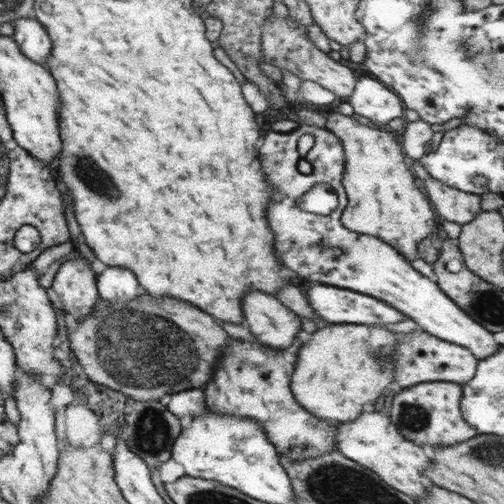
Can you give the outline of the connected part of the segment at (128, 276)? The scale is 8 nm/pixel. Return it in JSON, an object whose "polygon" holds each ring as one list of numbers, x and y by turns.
{"polygon":[[106,266,97,275,97,291,100,300,110,302,128,302,142,294,135,274,121,266]]}

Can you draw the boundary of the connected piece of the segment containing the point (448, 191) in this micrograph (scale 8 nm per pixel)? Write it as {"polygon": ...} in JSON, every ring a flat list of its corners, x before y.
{"polygon":[[432,177,425,179,424,188,441,220,463,225,483,210,481,194,462,192]]}

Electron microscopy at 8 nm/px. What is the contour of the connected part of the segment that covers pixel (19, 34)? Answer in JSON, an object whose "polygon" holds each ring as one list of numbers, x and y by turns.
{"polygon":[[35,18,14,20,13,39,30,60,46,66,45,60,50,54,51,40,39,21]]}

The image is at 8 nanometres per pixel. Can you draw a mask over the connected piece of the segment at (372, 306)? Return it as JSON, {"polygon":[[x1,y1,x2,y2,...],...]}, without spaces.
{"polygon":[[312,286,306,294,314,312,334,324,386,325,404,318,404,314,373,296,336,286]]}

